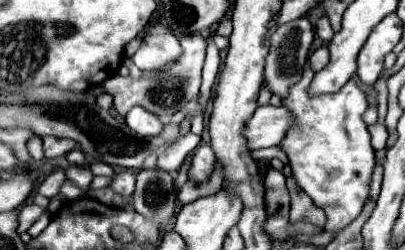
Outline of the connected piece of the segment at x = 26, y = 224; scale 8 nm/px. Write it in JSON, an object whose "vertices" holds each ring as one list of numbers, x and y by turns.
{"vertices":[[35,203,25,205,21,209,21,213,19,213,19,233,25,233,43,213,45,213,45,209,39,207,39,205,35,205]]}

